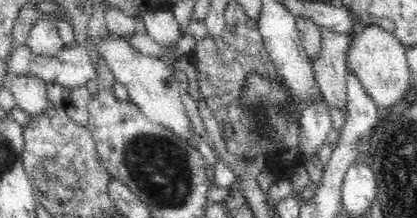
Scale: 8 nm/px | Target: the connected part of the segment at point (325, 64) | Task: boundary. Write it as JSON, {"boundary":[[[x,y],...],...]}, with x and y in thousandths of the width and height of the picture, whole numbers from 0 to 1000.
{"boundary":[[[772,115],[772,206],[748,275],[755,358],[775,445],[789,491],[813,495],[825,518],[832,482],[832,326],[825,280],[842,165],[827,151],[806,151],[789,124]]]}

